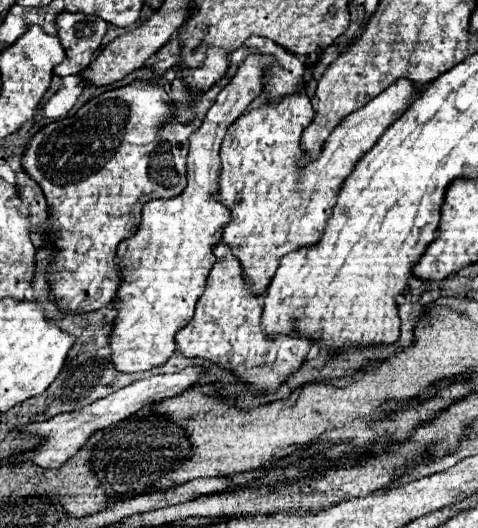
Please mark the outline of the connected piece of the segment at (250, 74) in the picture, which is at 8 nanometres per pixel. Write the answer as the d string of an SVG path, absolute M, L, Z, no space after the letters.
M248 54L246 60L238 66L234 78L220 90L216 102L204 116L204 122L198 130L190 134L190 152L186 160L188 168L188 184L180 196L172 198L156 198L144 204L142 208L142 222L136 230L134 236L126 238L118 246L118 258L122 270L124 284L120 284L116 292L116 300L120 306L120 312L114 320L114 332L110 338L112 346L112 362L120 372L140 372L140 370L150 370L154 366L164 364L174 352L176 352L176 342L174 334L186 326L192 316L194 316L194 306L204 292L206 276L214 264L214 252L212 248L220 242L222 230L232 218L230 210L224 206L224 202L214 200L216 186L218 186L218 168L220 168L220 144L222 138L228 130L228 126L250 106L250 102L264 90L264 72L276 62L274 56L270 54Z

